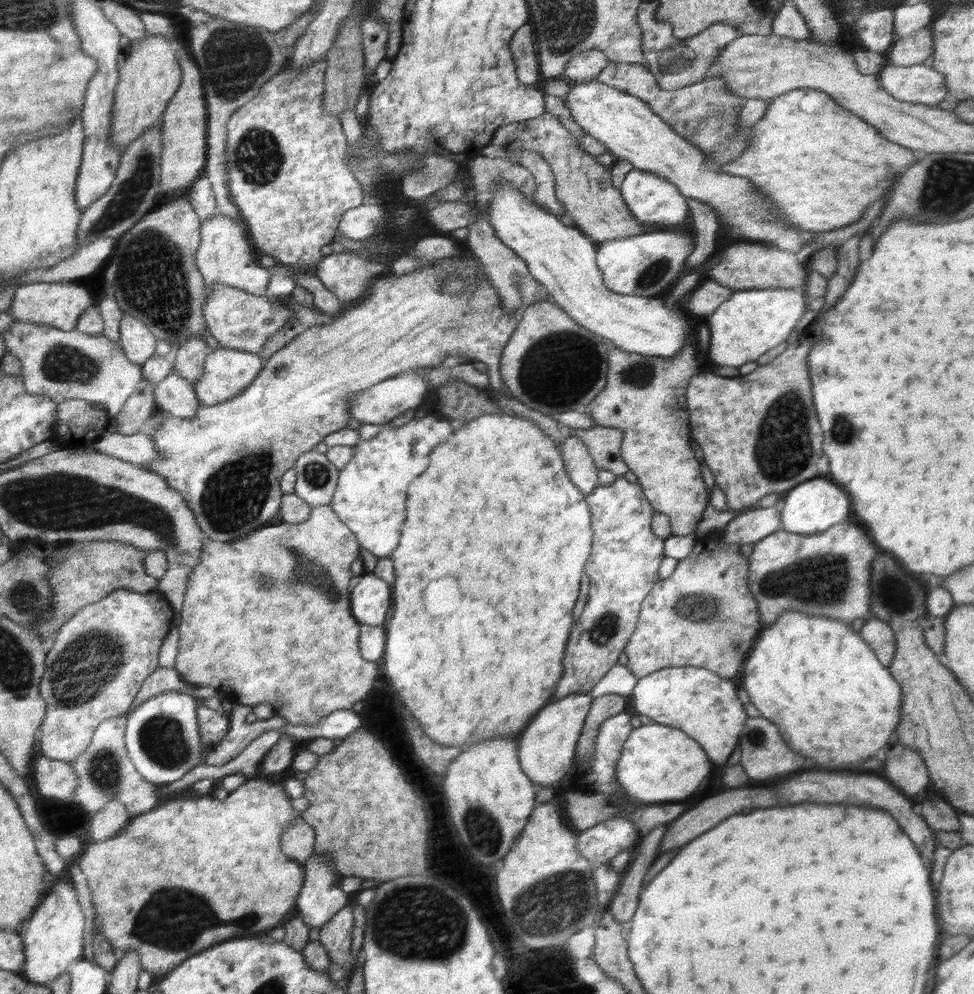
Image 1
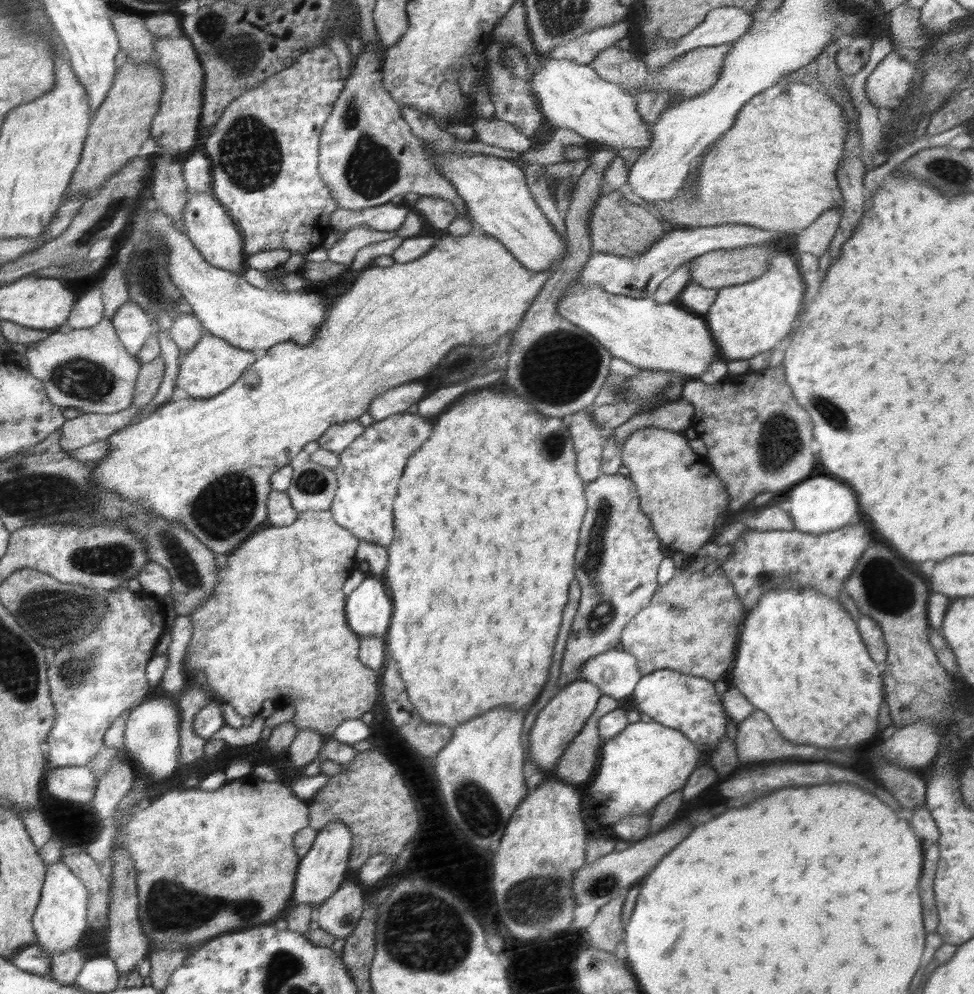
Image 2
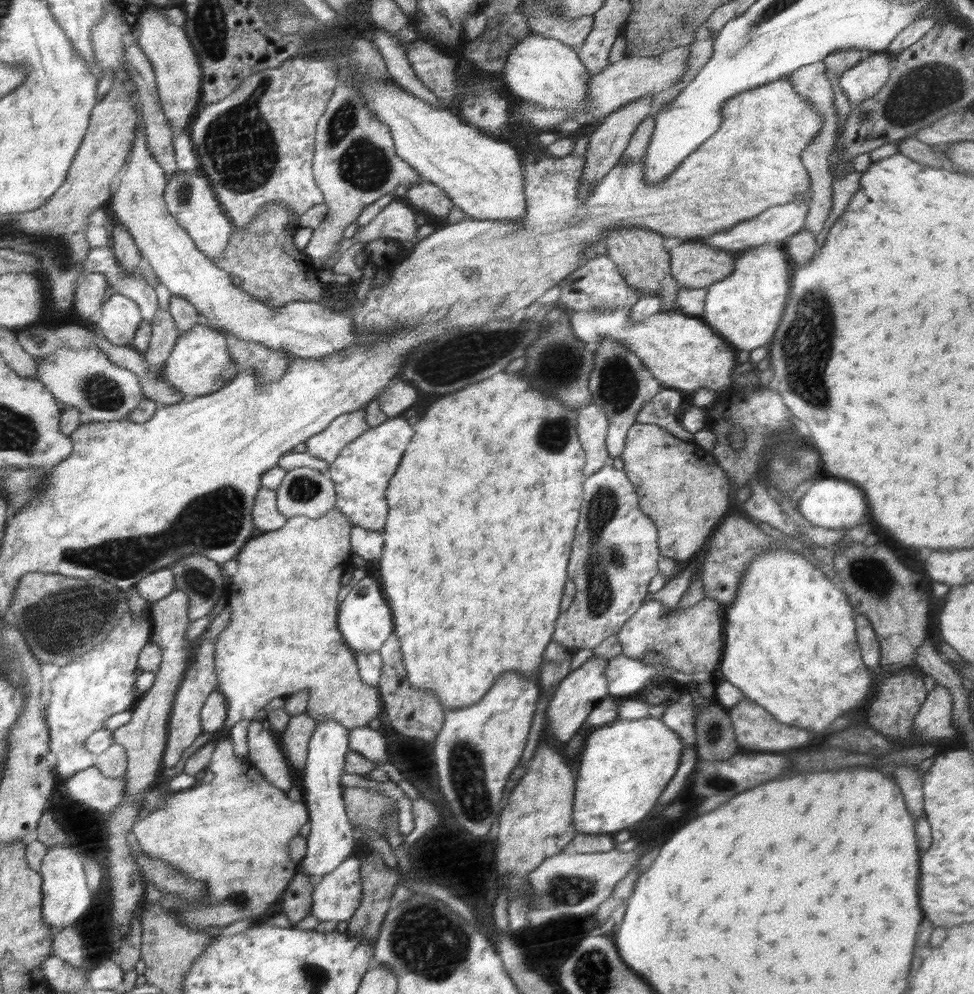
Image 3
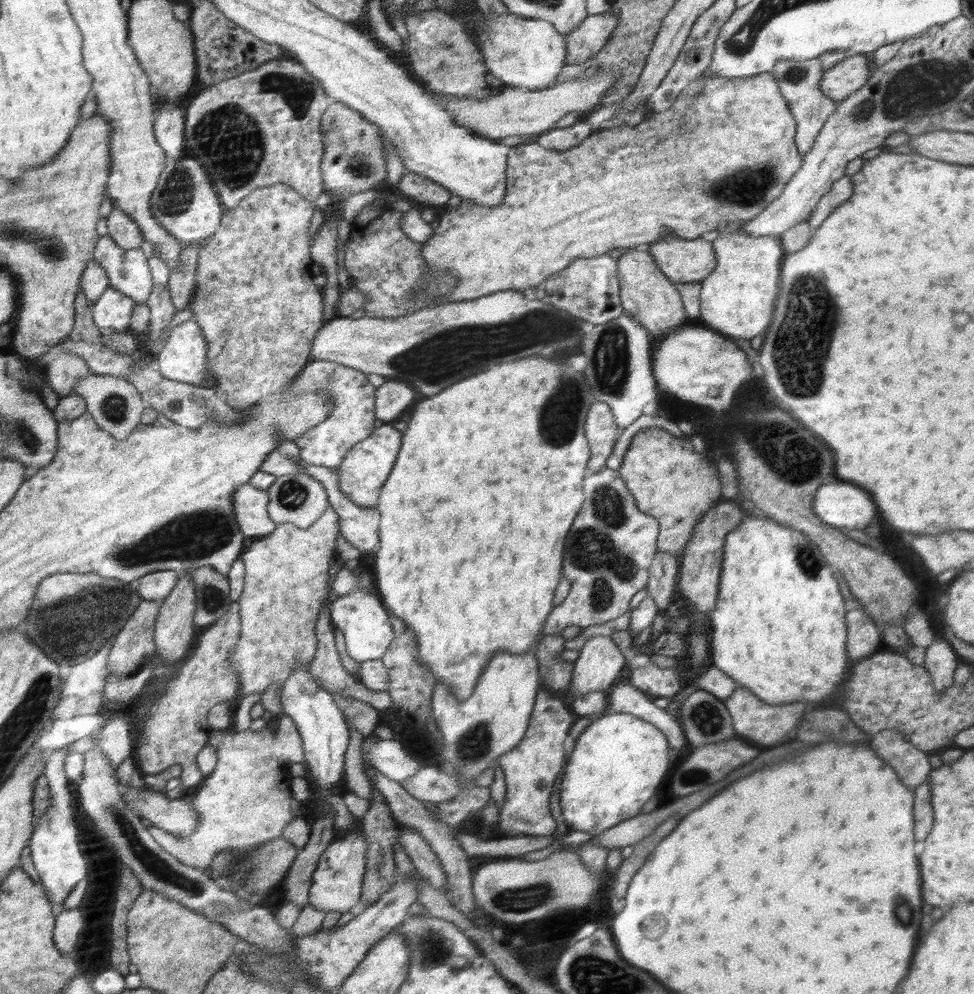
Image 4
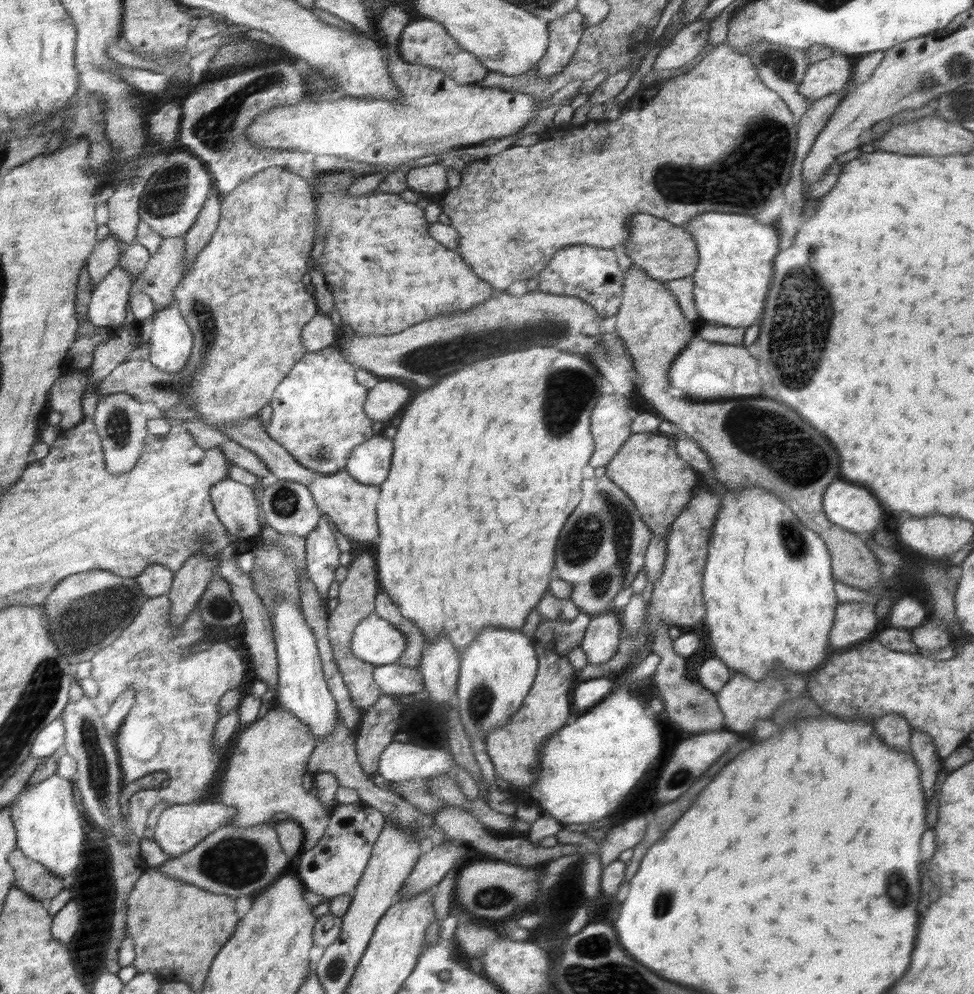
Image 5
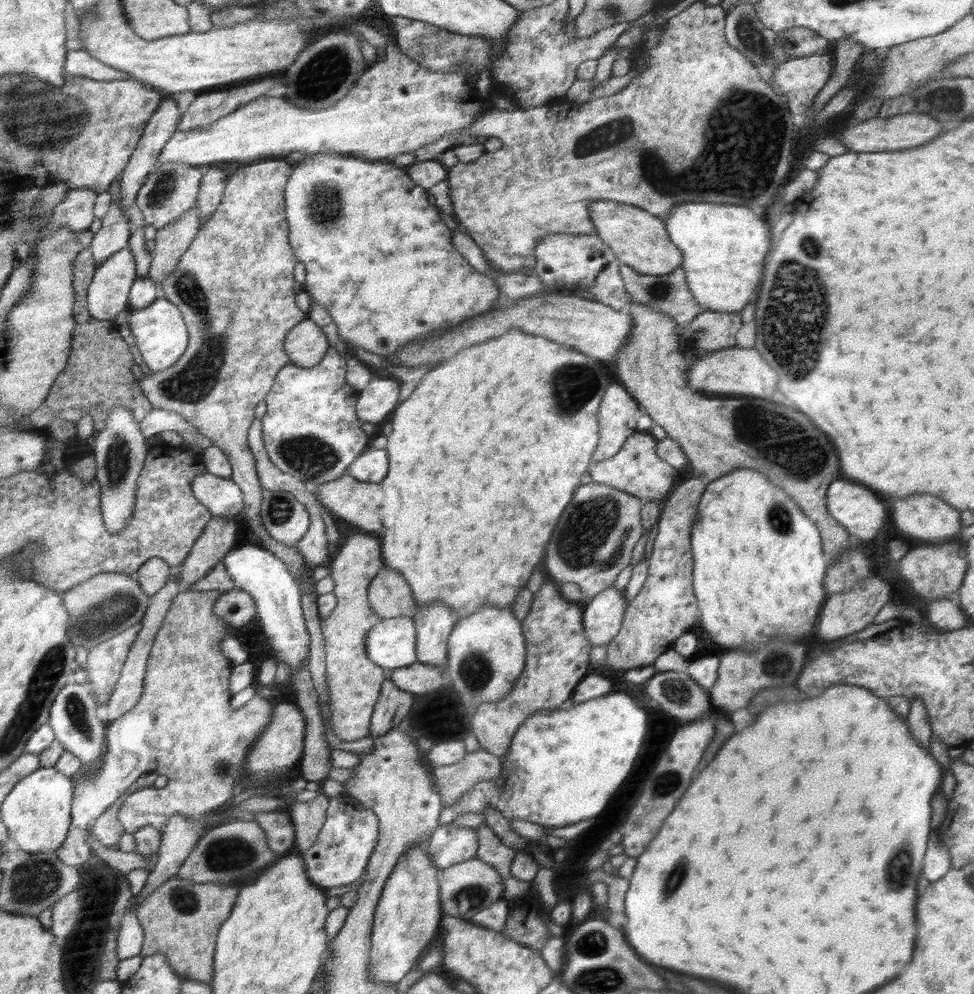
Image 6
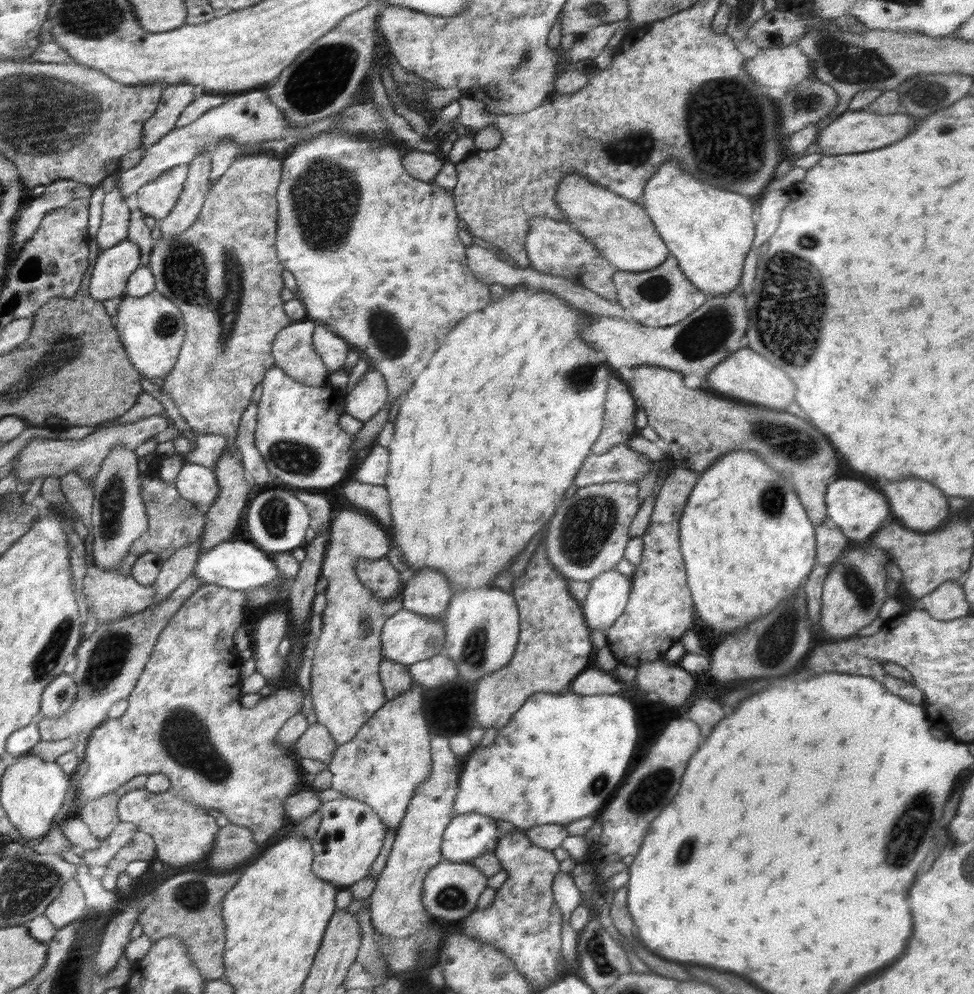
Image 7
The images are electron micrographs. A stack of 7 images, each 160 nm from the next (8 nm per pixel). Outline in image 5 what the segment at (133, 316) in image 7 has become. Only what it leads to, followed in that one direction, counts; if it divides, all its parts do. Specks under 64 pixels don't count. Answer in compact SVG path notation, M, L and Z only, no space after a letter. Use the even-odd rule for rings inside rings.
M176 305L168 306L155 313L146 323L138 324L142 335L145 335L149 342L149 361L162 372L178 372L183 369L186 361L190 359L191 350L194 346L194 333L190 325L184 320L184 317Z

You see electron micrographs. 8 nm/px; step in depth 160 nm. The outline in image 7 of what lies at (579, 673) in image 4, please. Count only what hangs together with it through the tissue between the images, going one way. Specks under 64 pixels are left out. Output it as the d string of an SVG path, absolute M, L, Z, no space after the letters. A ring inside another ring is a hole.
M616 568L601 572L591 580L588 594L581 602L582 614L590 630L600 629L605 633L622 616L631 591L631 579Z

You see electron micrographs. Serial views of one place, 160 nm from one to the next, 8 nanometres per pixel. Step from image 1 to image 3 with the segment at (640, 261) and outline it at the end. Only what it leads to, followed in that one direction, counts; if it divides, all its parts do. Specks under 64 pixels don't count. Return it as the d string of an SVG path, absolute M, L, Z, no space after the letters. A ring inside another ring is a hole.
M808 195L796 197L795 199L788 201L786 204L770 207L768 210L761 212L754 218L739 222L732 228L725 228L724 230L719 230L710 236L703 236L701 240L693 241L700 241L704 245L708 245L715 249L722 249L723 251L737 252L747 249L748 247L760 246L772 241L785 240L789 236L804 230L810 201L811 197ZM608 255L592 257L586 264L570 273L557 285L560 292L558 292L557 301L554 302L555 306L566 308L568 312L590 312L591 310L601 310L601 308L609 308L609 310L624 308L636 304L645 294L643 290L635 290L635 288L627 285L615 262L608 258Z

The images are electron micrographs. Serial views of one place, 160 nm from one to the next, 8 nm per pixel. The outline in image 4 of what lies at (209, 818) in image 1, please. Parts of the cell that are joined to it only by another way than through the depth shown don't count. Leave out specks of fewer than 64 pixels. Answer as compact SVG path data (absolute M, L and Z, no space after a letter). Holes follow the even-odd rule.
M284 714L276 728L265 726L254 732L217 730L209 739L217 748L218 763L208 780L192 798L193 809L200 815L196 830L188 838L176 838L170 832L151 826L150 836L181 863L200 867L204 872L211 867L218 851L230 851L234 857L247 857L259 844L282 836L294 818L290 812L290 778L286 764L303 763L303 739L294 721Z

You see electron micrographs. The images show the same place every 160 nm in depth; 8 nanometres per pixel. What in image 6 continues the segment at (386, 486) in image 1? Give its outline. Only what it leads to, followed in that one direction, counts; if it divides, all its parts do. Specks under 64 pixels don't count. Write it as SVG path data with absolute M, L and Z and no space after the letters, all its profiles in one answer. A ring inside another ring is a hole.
M370 446L348 467L347 474L358 481L379 483L389 469L386 449L372 449Z

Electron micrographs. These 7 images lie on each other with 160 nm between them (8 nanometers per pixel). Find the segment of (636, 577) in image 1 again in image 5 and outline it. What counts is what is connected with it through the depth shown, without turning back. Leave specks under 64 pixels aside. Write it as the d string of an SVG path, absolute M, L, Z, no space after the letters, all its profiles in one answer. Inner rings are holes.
M590 476L582 481L582 498L578 507L566 520L560 538L556 542L556 558L554 558L555 577L573 584L571 600L582 614L602 614L610 612L608 606L612 605L613 598L622 590L632 584L636 575L645 566L645 552L650 544L652 532L641 519L641 514L634 507L632 499L628 497L616 482L608 477L596 478Z

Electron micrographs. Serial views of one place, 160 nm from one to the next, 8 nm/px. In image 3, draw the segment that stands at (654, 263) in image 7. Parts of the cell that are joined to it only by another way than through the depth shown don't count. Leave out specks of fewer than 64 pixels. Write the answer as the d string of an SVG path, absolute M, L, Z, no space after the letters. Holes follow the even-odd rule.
M685 241L669 250L669 253L671 275L682 287L706 289L734 272L734 252L715 249L700 241Z

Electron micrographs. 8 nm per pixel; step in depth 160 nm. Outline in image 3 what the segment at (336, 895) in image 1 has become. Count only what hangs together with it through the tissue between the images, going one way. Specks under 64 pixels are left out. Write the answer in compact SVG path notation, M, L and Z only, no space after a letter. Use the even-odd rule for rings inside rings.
M322 719L316 722L314 732L309 738L307 762L301 766L305 772L305 803L311 811L311 834L307 836L307 851L301 862L301 871L315 881L334 871L354 852L354 846L358 842L345 811L344 787L340 785L348 751L349 730L340 721Z

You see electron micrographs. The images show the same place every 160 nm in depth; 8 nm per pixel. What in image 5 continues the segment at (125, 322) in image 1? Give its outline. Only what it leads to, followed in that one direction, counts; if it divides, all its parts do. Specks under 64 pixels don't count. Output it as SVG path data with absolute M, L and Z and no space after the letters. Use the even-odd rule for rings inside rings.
M116 265L112 268L91 292L88 316L91 316L92 324L120 329L126 322L131 286L132 281L124 267Z

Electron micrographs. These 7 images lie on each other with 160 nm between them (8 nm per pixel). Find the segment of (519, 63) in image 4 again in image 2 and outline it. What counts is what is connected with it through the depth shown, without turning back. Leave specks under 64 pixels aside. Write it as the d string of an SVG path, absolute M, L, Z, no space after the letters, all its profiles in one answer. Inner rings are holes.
M540 58L540 70L528 79L532 92L538 98L539 109L545 121L555 127L578 132L590 142L645 151L651 143L652 124L645 124L637 113L637 100L618 83L602 80L590 66L578 66L570 60Z

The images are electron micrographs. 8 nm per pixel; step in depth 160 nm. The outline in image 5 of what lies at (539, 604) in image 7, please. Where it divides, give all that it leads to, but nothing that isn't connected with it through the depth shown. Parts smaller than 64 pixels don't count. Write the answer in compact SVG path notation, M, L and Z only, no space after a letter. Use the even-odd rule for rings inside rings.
M580 613L572 620L543 618L531 637L538 661L534 682L520 708L509 716L507 723L491 730L485 738L486 750L494 765L495 776L509 782L509 792L512 792L512 789L528 790L535 783L543 742L568 722L568 716L573 711L571 695L576 671L570 664L568 654L575 646L581 646L592 617Z

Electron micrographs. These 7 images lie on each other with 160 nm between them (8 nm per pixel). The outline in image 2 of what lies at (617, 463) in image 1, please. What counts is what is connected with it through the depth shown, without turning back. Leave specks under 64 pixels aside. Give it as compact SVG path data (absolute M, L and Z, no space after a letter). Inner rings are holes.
M680 398L678 401L662 404L652 412L642 412L634 415L620 426L606 430L605 438L612 437L622 446L631 434L647 426L681 432L691 426L694 411L694 405L689 400Z

